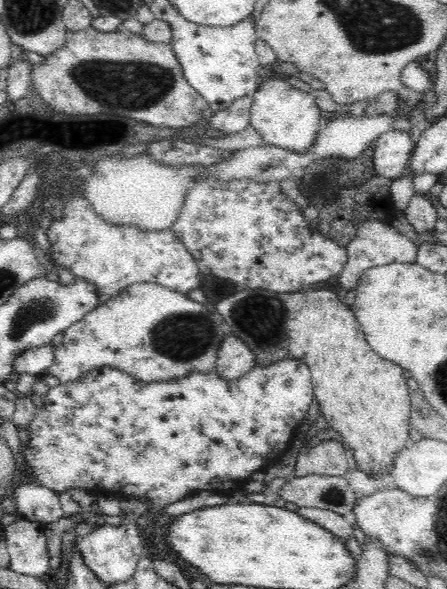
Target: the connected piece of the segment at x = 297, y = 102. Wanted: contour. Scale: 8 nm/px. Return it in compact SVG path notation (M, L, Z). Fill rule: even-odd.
M273 71L253 93L250 124L262 135L264 143L269 145L305 153L317 139L325 117L307 87L275 75Z

